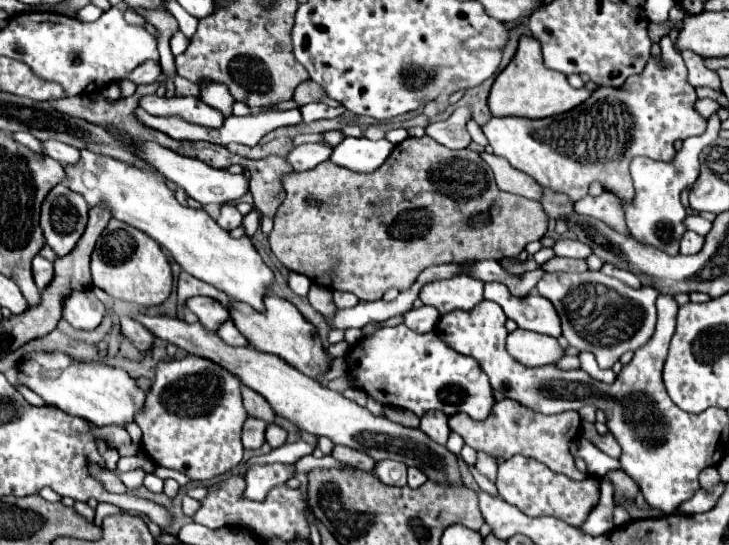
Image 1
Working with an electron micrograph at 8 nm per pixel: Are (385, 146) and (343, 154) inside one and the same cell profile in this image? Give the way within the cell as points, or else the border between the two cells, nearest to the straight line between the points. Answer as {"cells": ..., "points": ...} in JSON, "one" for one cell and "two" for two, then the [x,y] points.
{"cells":"one","points":[[352,148]]}

